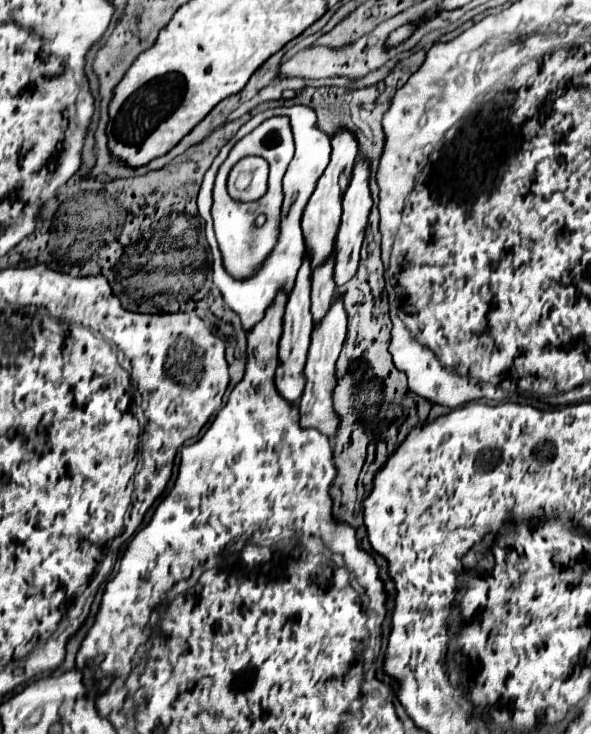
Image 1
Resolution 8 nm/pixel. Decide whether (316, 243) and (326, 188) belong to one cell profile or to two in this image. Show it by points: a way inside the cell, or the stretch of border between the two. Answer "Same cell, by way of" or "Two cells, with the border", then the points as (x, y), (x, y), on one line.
Same cell, by way of (316, 215)

